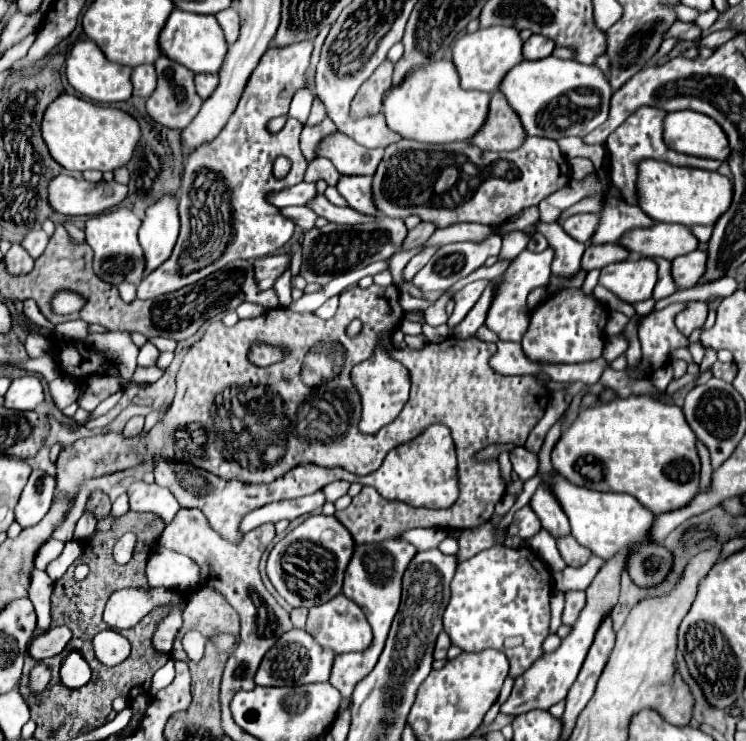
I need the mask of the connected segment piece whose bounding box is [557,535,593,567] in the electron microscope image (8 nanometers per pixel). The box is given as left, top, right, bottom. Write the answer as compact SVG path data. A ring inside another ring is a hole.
M573 535L563 537L563 541L557 541L557 547L559 547L561 557L565 559L565 563L571 565L571 567L575 567L575 565L585 565L587 559L593 555L587 547L579 545L579 543L573 539Z

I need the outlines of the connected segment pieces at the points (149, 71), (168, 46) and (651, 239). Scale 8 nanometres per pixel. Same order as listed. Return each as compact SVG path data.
M139 65L131 73L133 95L149 97L151 89L155 89L155 67L153 65Z
M173 9L165 27L161 29L159 49L165 57L187 67L193 73L217 73L227 53L227 43L214 15L183 13L181 9Z
M657 223L645 229L631 229L623 233L617 243L641 257L661 257L669 261L695 251L699 245L689 227L677 223Z

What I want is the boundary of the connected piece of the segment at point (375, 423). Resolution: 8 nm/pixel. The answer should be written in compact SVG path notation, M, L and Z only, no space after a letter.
M377 347L375 355L371 359L355 365L353 371L351 371L351 379L353 379L353 385L357 387L357 391L361 395L363 415L361 415L358 428L365 434L373 434L387 425L389 421L393 421L393 415L397 415L401 411L403 403L409 397L411 381L409 381L407 369L403 369L403 365L393 361L383 347Z

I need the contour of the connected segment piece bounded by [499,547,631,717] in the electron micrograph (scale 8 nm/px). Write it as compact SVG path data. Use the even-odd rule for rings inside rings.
M625 547L601 567L601 571L595 575L593 583L587 587L587 605L579 613L579 619L573 623L571 633L565 639L561 639L561 645L557 651L541 655L521 677L515 679L513 691L511 691L509 699L501 705L499 713L517 717L517 715L533 711L533 709L549 709L551 705L565 699L569 687L573 685L573 681L587 657L587 651L595 639L595 633L597 633L601 621L611 613L611 609L617 603L619 579L621 579L621 573L627 569L627 555L631 555L631 553L627 553L627 547Z

